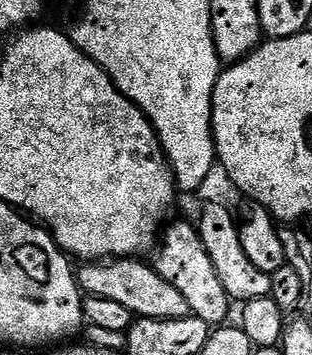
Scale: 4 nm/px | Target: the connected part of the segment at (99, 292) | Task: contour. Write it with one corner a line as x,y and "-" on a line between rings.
117,257
112,261
89,261
85,267
76,272
78,284
86,296
103,297
107,301
116,301
124,305
135,317
142,319
181,319
191,315
187,305
187,297
171,285
171,281
163,281
163,277
145,261
133,257

